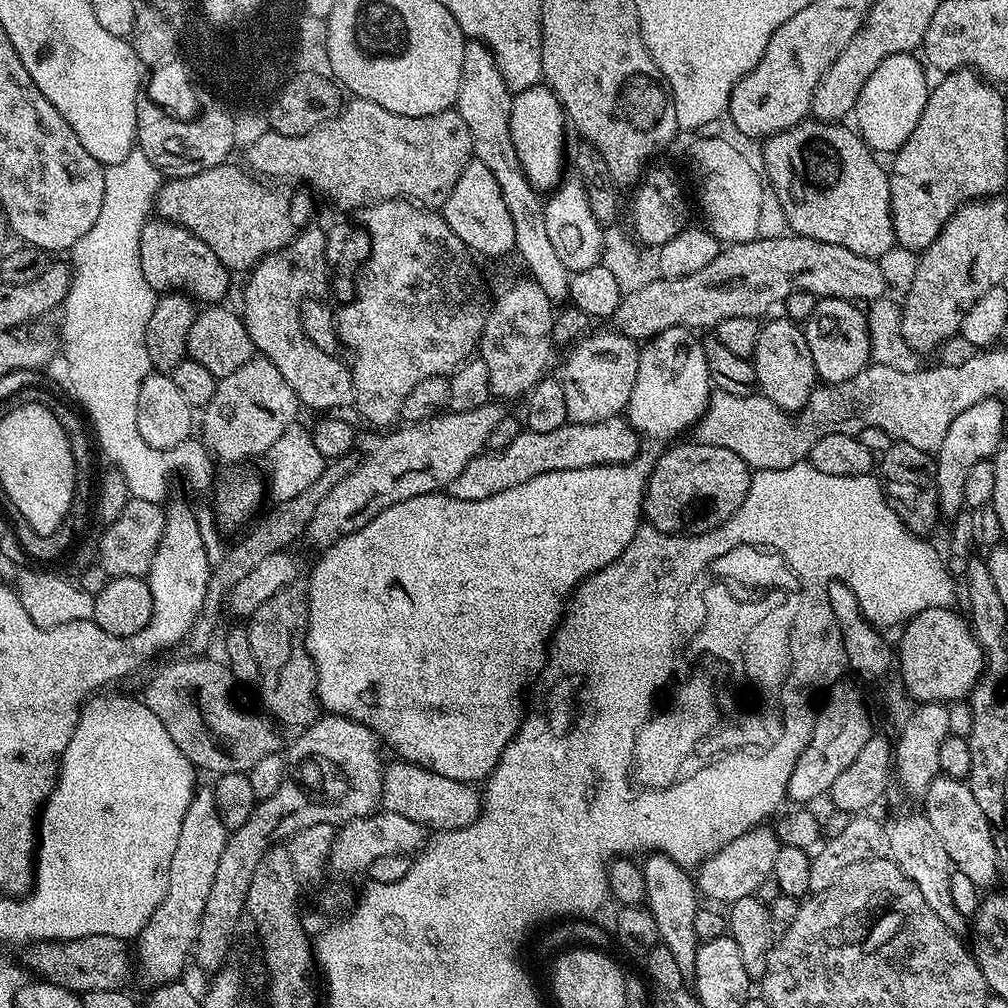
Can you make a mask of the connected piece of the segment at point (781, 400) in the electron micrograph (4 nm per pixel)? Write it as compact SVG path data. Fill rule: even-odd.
M779 319L761 327L754 357L756 383L762 395L770 398L774 406L793 413L808 405L810 394L817 387L818 377L814 370L814 358L810 358L810 346L804 337L803 327L795 320Z

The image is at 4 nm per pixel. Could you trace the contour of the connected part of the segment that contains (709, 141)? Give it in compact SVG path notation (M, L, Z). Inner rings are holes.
M704 136L692 144L692 176L700 195L703 223L725 245L741 244L761 235L766 184L761 173L731 144L720 136ZM757 172L757 173L756 173ZM761 180L761 181L760 181Z

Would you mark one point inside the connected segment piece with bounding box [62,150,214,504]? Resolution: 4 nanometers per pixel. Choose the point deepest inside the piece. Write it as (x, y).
(106, 311)

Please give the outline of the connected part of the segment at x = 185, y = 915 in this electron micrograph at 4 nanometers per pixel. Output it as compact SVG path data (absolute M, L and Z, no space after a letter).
M197 787L195 791L191 793L190 799L192 801L187 801L186 807L183 809L182 815L180 817L180 833L178 834L178 846L174 846L174 858L170 858L170 874L168 875L168 885L166 886L166 894L164 895L164 900L159 906L154 910L154 914L150 918L150 922L146 922L146 926L140 932L138 939L135 941L136 950L134 948L134 960L138 965L140 963L140 972L144 975L144 980L151 986L159 986L161 984L175 984L181 979L180 976L184 972L184 967L187 966L188 960L190 964L190 957L194 952L194 941L196 939L196 931L200 925L200 919L202 914L206 910L206 898L210 898L210 886L214 886L214 874L218 874L218 862L222 859L222 849L226 846L228 841L228 833L230 829L222 822L220 817L220 809L216 806L216 794L211 787L200 788Z

